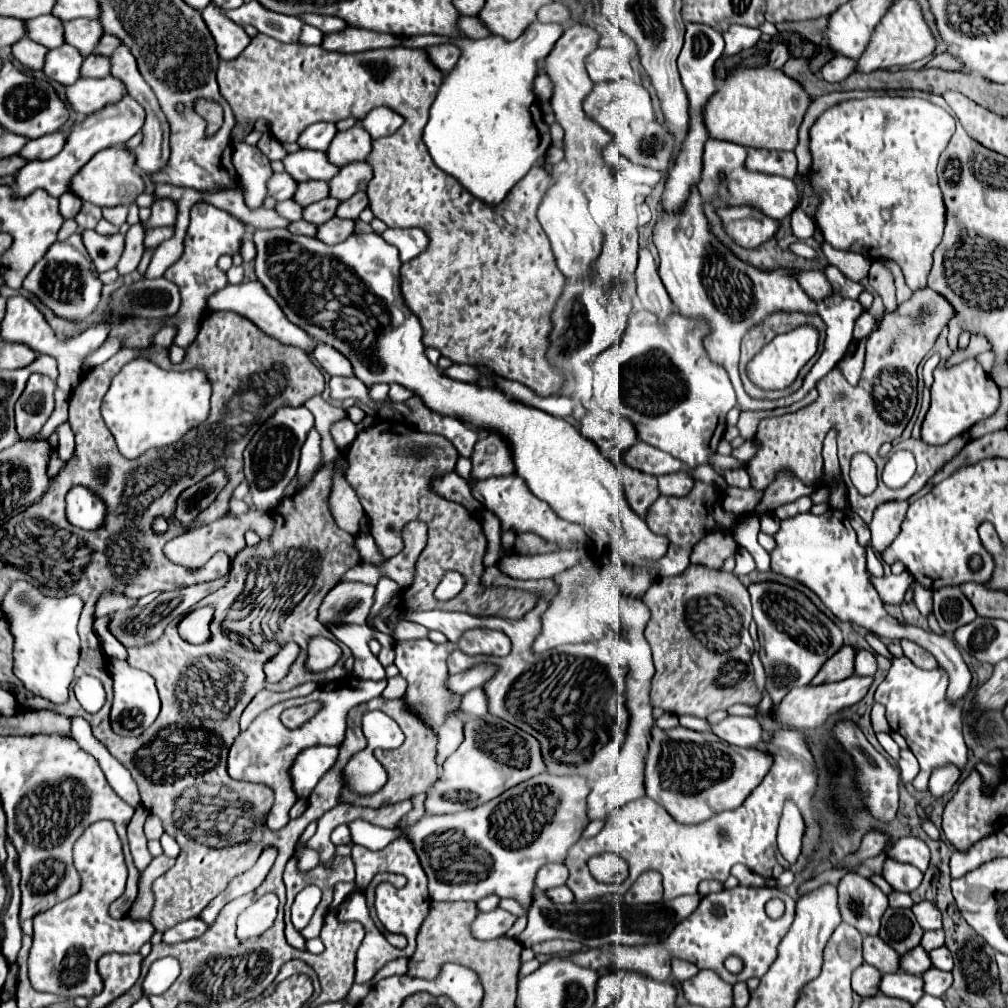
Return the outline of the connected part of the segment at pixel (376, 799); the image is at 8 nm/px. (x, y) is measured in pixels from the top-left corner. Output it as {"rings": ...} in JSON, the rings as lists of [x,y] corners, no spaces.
{"rings":[[[382,698],[382,712],[392,716],[398,722],[402,732],[406,734],[406,740],[396,750],[374,750],[376,760],[384,766],[384,770],[388,774],[388,782],[386,782],[384,788],[380,788],[373,795],[361,796],[361,801],[355,803],[356,806],[378,808],[378,806],[384,806],[384,804],[392,804],[392,802],[412,798],[414,794],[420,794],[420,792],[426,792],[428,788],[432,788],[432,784],[438,778],[438,770],[436,770],[436,734],[420,718],[414,718],[414,714],[410,714],[406,710],[402,700],[384,700]]]}

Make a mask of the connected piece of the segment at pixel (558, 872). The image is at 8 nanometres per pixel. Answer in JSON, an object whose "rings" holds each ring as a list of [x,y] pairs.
{"rings":[[[546,864],[536,876],[536,888],[546,892],[556,886],[564,886],[568,880],[568,868],[564,864]]]}

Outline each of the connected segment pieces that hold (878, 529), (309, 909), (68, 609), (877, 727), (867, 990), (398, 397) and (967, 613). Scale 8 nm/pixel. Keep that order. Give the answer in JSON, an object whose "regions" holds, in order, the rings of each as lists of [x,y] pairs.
{"regions":[[[[886,502],[874,510],[874,518],[868,528],[872,532],[870,544],[878,554],[882,554],[898,536],[906,510],[908,502]]],[[[308,886],[297,894],[292,904],[292,924],[296,930],[302,930],[308,926],[320,898],[322,898],[322,892],[318,886]]],[[[14,582],[8,590],[2,608],[10,618],[10,630],[14,630],[14,674],[32,694],[50,700],[54,704],[68,702],[68,688],[74,680],[74,668],[80,656],[78,620],[82,612],[82,600],[78,596],[48,598],[42,596],[28,582]]],[[[874,704],[870,716],[872,716],[872,728],[874,728],[874,732],[890,732],[888,720],[884,716],[884,708],[880,704]]],[[[864,964],[858,970],[854,970],[854,974],[852,974],[852,988],[862,998],[870,998],[870,996],[878,994],[880,978],[882,978],[882,974],[874,966]]],[[[390,384],[390,394],[388,394],[388,396],[390,396],[394,402],[406,402],[412,394],[414,394],[414,392],[412,392],[410,388],[402,386],[402,384]]],[[[944,586],[934,590],[934,616],[944,632],[956,632],[978,614],[974,612],[974,606],[966,594],[962,594],[960,586]]]]}

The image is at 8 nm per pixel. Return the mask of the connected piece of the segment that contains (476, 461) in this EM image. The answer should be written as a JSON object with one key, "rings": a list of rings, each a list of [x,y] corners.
{"rings":[[[500,434],[480,436],[472,456],[472,476],[476,480],[494,476],[512,476],[514,458],[508,440]]]}

